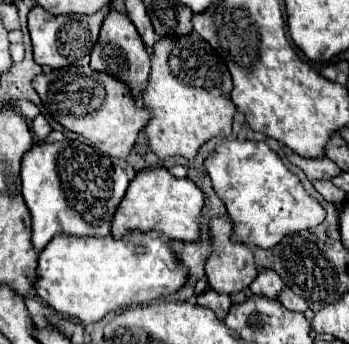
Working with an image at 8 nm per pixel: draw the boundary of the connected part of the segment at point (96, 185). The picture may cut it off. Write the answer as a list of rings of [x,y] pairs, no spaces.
[[[81,141],[35,143],[21,163],[21,193],[33,217],[33,247],[37,253],[57,235],[69,233],[79,237],[107,237],[111,219],[125,197],[129,177],[107,155],[97,153]]]

